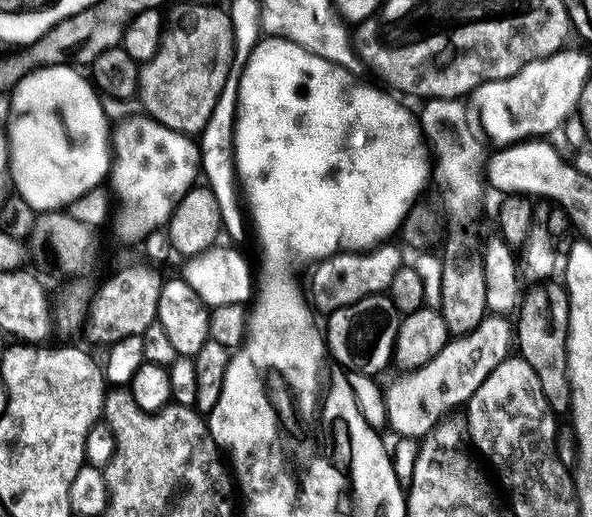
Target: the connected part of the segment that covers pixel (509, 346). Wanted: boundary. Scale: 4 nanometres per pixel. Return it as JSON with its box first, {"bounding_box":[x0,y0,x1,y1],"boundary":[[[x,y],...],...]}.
{"bounding_box":[384,313,514,441],"boundary":[[[491,313],[470,332],[455,336],[424,366],[403,371],[384,388],[386,422],[395,437],[421,441],[440,421],[451,415],[452,408],[464,406],[480,390],[484,378],[511,355],[514,346],[514,328],[505,315]]]}

